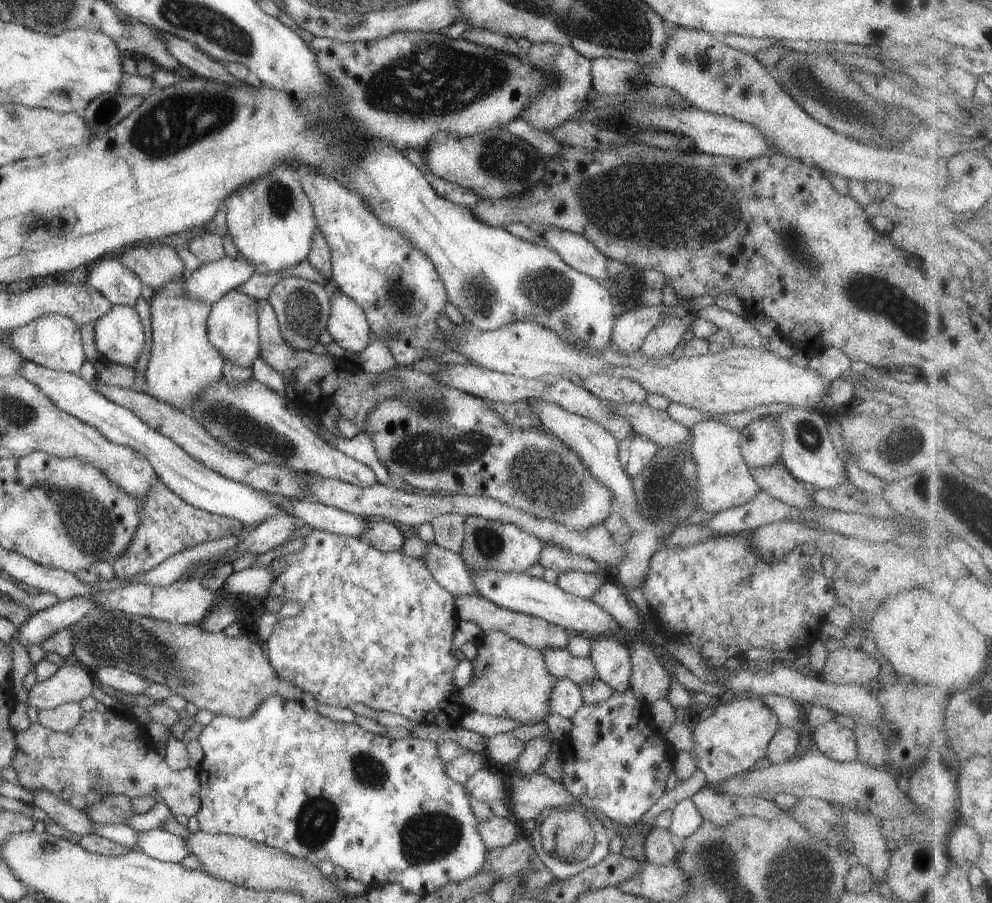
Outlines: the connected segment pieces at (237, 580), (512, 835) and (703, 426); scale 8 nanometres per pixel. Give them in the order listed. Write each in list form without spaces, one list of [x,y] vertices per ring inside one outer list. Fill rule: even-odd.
[[[270,566],[262,568],[248,568],[230,574],[222,586],[225,594],[233,595],[239,599],[264,598],[268,596],[268,590],[274,582],[274,574]]]
[[[497,815],[490,816],[486,820],[480,819],[476,828],[479,828],[480,836],[487,849],[504,848],[506,845],[512,844],[523,831],[521,823],[515,818]]]
[[[720,421],[696,422],[692,428],[693,443],[690,446],[696,460],[696,506],[704,512],[720,512],[726,508],[742,506],[758,496],[762,488],[751,475],[751,469],[740,454],[742,432]]]

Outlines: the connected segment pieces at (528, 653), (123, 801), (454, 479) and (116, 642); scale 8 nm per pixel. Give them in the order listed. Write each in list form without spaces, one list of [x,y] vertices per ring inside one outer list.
[[[489,632],[477,641],[477,656],[471,663],[471,682],[460,689],[462,703],[468,710],[512,718],[525,725],[536,724],[550,713],[550,694],[557,678],[548,672],[543,651],[511,639],[503,632]]]
[[[108,794],[104,796],[101,802],[90,804],[86,808],[86,814],[90,820],[101,824],[126,824],[128,818],[132,818],[134,814],[134,806],[132,799],[124,795]]]
[[[442,386],[442,388],[420,388],[420,390],[408,390],[406,387],[398,396],[382,400],[380,404],[376,404],[376,408],[366,416],[366,432],[370,436],[370,442],[374,444],[374,450],[378,460],[387,468],[387,471],[398,476],[402,476],[403,480],[421,490],[430,490],[431,493],[437,492],[456,492],[459,495],[485,496],[498,502],[502,502],[504,506],[510,506],[514,510],[523,510],[528,512],[540,520],[552,520],[556,524],[564,524],[570,530],[588,530],[594,528],[598,524],[604,524],[604,520],[610,516],[610,511],[614,506],[614,496],[608,488],[604,488],[588,470],[588,466],[580,460],[580,456],[570,446],[566,446],[560,438],[554,434],[545,434],[538,432],[538,428],[508,428],[506,420],[502,420],[502,416],[498,412],[494,412],[494,408],[490,408],[490,401],[478,398],[472,394],[468,394],[454,387]]]
[[[94,608],[94,610],[90,610],[86,616],[83,616],[78,622],[72,624],[70,626],[70,630],[72,630],[72,636],[74,636],[74,652],[72,652],[72,660],[82,662],[82,664],[84,664],[92,674],[102,667],[114,667],[126,672],[138,674],[138,676],[142,676],[142,678],[146,678],[146,680],[150,680],[152,683],[168,686],[168,688],[172,690],[173,695],[177,695],[178,697],[184,696],[184,698],[188,702],[192,702],[199,711],[208,710],[208,712],[212,712],[214,716],[224,714],[226,716],[234,716],[236,720],[244,720],[246,716],[250,716],[250,714],[254,712],[260,704],[262,704],[262,700],[266,700],[270,698],[270,696],[282,696],[282,700],[302,701],[302,690],[300,690],[300,688],[298,688],[295,684],[292,684],[290,680],[284,680],[278,676],[274,666],[272,666],[272,664],[270,664],[270,660],[266,658],[267,653],[262,650],[262,643],[253,635],[241,633],[235,637],[228,637],[223,631],[218,633],[206,632],[200,624],[182,625],[176,622],[166,622],[164,620],[148,618],[138,614],[129,615],[126,612],[118,610],[104,610],[102,608]]]

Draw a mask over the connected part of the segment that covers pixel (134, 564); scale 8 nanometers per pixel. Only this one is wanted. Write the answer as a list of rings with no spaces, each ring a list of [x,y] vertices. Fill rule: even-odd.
[[[154,478],[153,487],[150,488],[149,495],[146,496],[140,524],[138,524],[126,552],[123,552],[122,556],[118,556],[110,564],[120,580],[130,582],[136,574],[152,570],[152,568],[158,566],[173,554],[178,554],[178,552],[182,552],[186,548],[194,548],[194,546],[198,546],[202,542],[238,535],[242,531],[242,527],[243,522],[239,520],[210,514],[205,510],[186,504],[162,480]]]

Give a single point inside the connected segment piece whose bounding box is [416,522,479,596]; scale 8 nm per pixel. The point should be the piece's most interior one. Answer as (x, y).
(448, 569)

